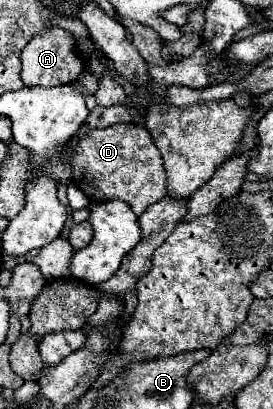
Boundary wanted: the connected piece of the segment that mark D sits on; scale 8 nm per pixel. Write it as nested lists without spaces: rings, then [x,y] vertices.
[[[119,123],[105,129],[93,129],[79,139],[73,155],[73,183],[89,197],[89,201],[121,199],[129,203],[135,215],[165,195],[165,169],[159,149],[141,123]]]

